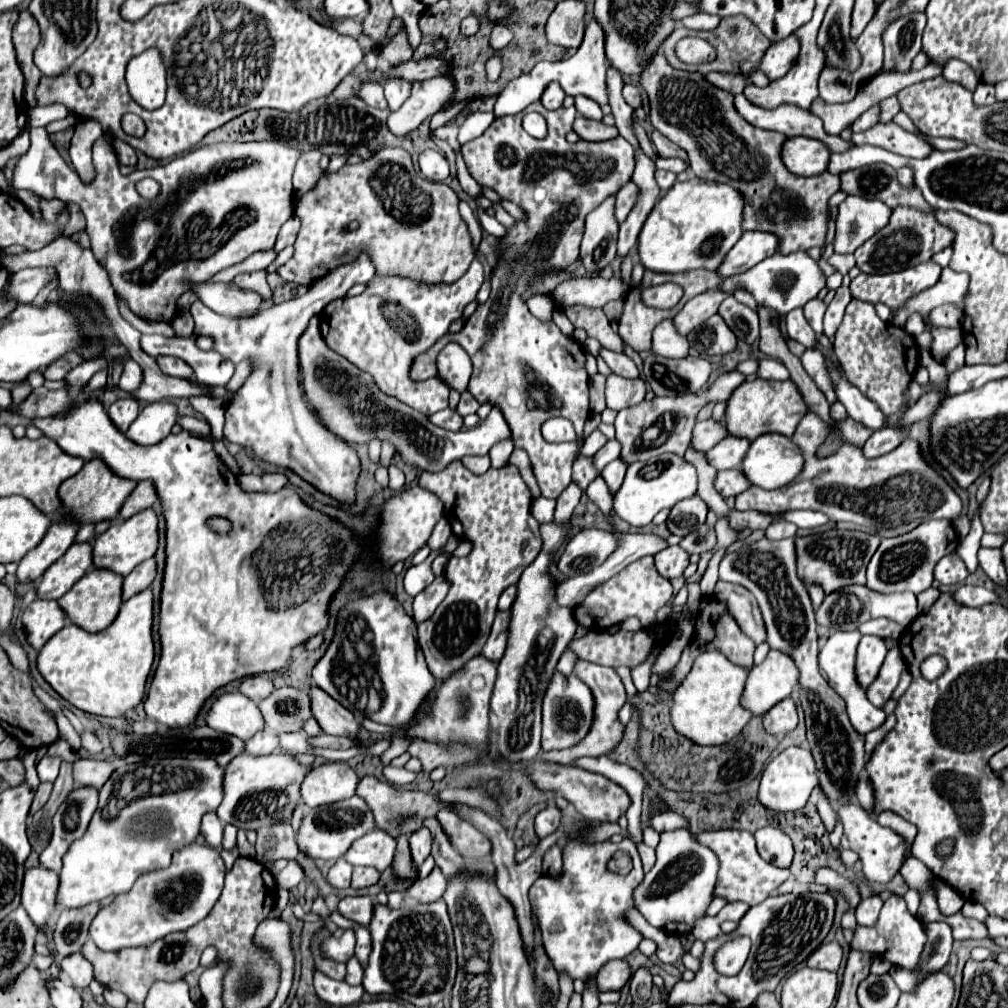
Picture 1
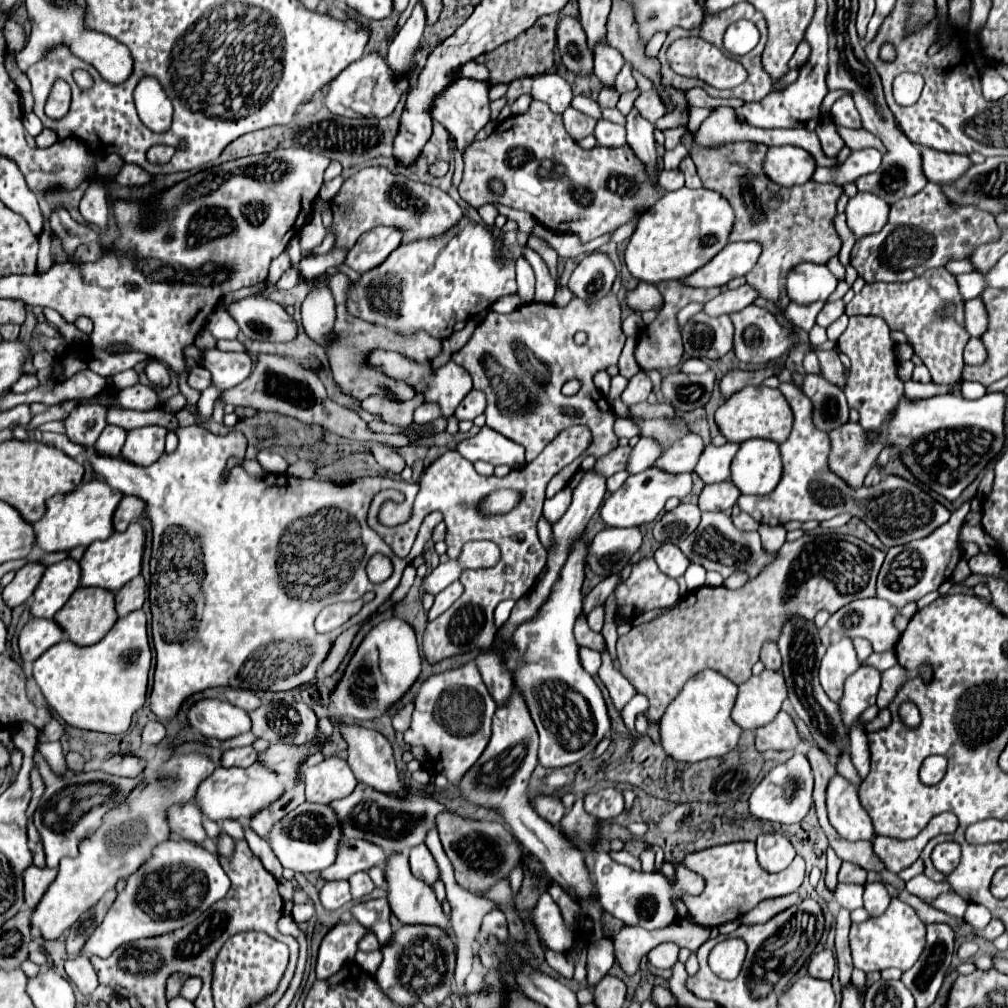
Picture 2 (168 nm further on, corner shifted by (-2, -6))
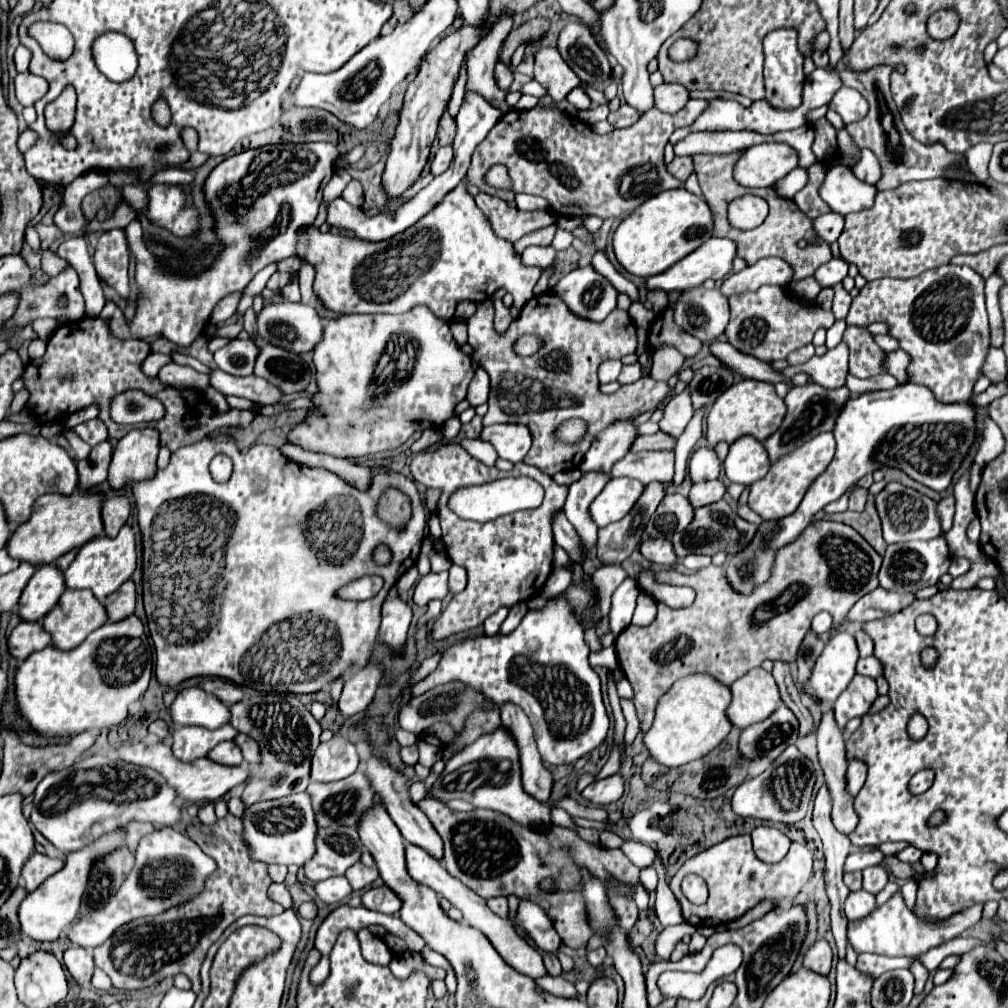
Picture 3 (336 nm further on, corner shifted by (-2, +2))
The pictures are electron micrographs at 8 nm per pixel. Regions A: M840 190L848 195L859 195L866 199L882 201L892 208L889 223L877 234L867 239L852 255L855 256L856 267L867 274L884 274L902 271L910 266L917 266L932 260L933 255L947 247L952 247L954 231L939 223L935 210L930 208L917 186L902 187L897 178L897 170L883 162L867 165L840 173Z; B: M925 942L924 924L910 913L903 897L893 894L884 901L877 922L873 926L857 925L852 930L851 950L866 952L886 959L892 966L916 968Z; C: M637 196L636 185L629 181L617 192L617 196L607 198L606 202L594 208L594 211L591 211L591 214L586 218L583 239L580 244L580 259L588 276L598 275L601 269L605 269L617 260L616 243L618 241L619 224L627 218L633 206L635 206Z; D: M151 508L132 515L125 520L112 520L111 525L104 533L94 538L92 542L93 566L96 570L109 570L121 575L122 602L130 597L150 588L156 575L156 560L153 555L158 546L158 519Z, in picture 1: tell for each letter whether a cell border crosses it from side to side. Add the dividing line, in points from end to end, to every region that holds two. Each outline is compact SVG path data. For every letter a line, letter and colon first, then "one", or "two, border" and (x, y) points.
A: two, border (892, 208), (899, 205), (908, 205), (918, 207), (923, 211), (930, 209)
B: one
C: two, border (615, 196), (613, 213), (614, 218), (619, 223)
D: two, border (153, 558), (146, 558), (123, 578)

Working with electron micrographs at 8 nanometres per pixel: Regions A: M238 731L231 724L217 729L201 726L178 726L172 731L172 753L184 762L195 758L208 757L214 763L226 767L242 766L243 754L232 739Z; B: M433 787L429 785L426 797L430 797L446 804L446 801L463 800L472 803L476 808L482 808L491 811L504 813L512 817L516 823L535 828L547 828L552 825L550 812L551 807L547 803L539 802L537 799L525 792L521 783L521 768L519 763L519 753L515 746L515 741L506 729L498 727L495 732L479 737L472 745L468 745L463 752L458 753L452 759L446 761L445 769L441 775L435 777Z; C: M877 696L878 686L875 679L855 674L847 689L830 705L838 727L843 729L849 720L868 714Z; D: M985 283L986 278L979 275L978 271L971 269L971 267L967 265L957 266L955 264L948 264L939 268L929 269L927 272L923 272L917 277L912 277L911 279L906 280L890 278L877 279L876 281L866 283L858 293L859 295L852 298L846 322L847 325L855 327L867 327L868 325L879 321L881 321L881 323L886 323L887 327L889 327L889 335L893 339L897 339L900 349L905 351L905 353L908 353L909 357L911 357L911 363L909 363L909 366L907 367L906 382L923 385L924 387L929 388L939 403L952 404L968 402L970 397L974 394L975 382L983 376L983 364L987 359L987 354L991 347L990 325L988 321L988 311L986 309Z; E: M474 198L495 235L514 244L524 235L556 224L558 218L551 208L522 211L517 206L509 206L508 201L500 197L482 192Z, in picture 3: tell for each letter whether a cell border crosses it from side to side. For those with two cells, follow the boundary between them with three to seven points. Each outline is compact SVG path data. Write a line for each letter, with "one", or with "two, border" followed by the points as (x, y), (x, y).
A: two, border (231, 740), (219, 742), (207, 754), (208, 756)
B: one
C: one
D: one
E: one

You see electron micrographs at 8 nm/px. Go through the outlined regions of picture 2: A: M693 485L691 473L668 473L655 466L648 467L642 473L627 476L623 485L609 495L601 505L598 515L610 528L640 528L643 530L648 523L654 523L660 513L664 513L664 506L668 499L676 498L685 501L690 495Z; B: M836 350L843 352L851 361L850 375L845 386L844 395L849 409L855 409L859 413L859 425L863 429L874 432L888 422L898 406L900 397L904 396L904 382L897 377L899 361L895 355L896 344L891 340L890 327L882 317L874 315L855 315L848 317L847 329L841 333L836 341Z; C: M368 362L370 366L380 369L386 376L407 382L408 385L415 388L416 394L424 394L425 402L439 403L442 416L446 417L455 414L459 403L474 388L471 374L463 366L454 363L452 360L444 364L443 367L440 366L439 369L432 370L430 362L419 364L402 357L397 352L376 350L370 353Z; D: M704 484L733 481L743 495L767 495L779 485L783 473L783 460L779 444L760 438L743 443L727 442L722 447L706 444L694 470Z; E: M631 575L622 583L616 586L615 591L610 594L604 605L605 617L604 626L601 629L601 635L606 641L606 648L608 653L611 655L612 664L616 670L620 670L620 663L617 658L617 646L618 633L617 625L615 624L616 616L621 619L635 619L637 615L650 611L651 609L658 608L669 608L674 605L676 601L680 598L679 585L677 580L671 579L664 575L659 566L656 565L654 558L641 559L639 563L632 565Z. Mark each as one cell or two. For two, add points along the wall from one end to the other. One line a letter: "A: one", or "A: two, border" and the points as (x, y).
A: one
B: one
C: one
D: two, border (740, 444), (730, 463), (730, 479)
E: two, border (614, 592), (614, 604), (615, 616)

